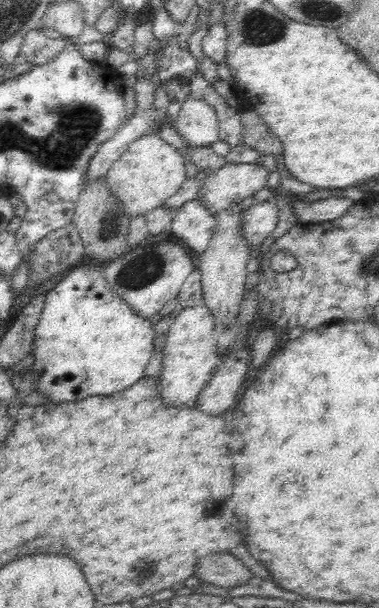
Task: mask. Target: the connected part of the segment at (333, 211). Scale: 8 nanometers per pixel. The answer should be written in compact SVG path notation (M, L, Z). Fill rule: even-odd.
M341 195L307 203L302 198L292 206L300 224L319 224L321 221L334 221L342 217L352 207L352 203L352 198Z

